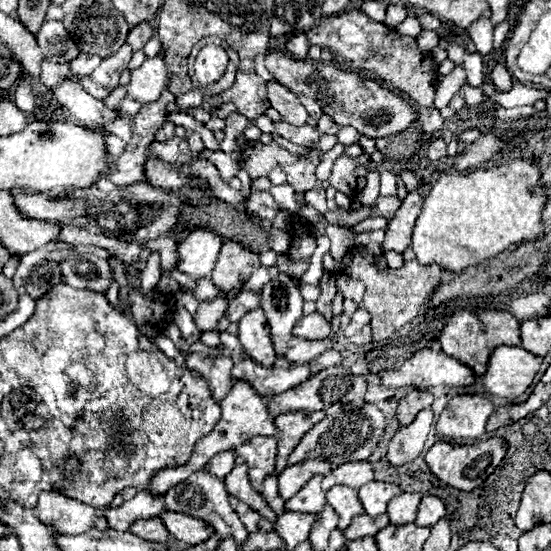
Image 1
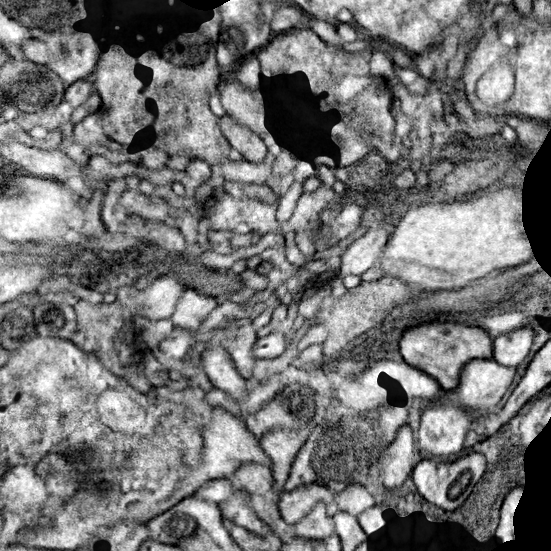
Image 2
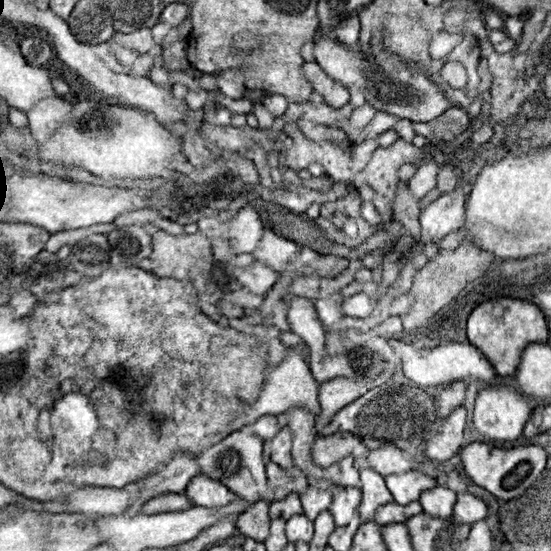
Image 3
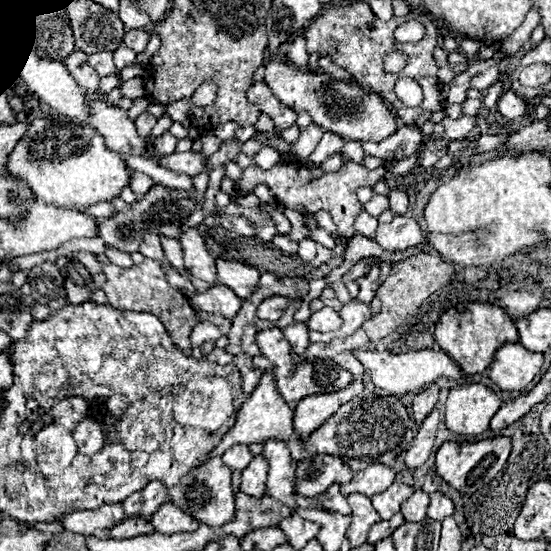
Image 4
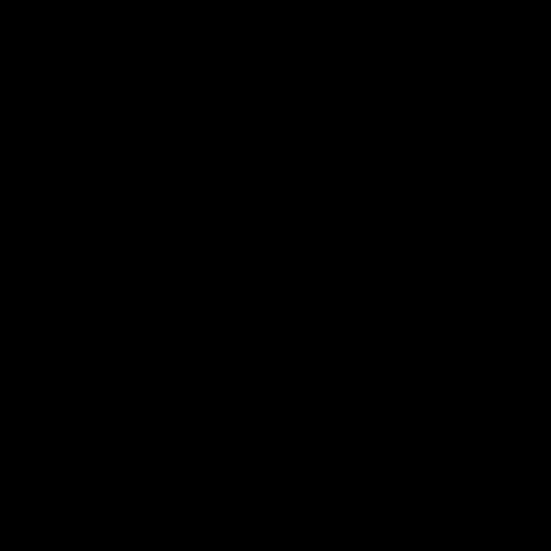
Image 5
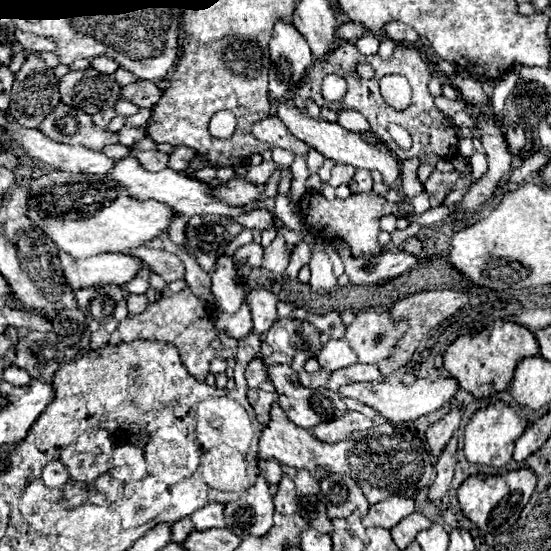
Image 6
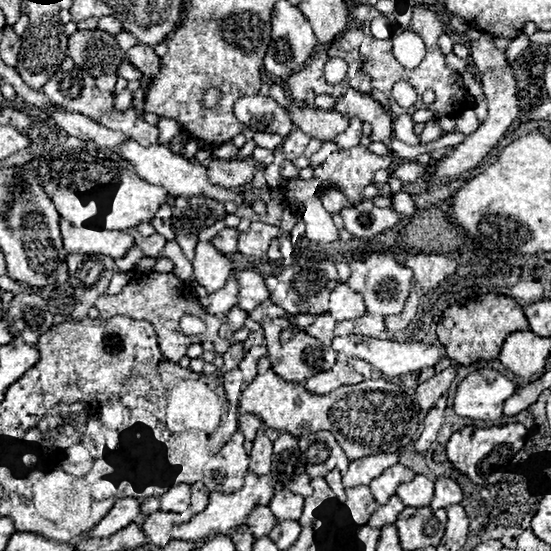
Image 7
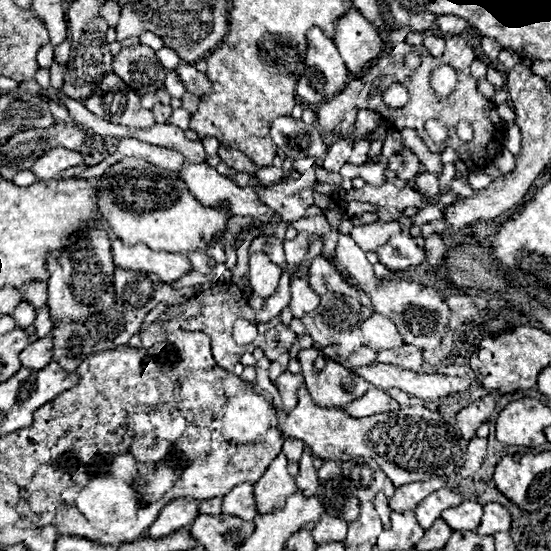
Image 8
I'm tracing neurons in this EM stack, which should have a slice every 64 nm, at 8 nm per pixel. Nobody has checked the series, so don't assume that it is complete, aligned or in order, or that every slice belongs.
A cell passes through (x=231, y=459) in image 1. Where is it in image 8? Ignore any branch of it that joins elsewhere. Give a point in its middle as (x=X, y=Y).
(x=294, y=448)

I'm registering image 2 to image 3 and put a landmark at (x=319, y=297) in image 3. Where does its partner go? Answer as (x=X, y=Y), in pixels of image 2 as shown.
(x=236, y=345)

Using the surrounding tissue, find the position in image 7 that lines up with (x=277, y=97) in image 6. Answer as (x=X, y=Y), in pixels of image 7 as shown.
(x=269, y=75)

